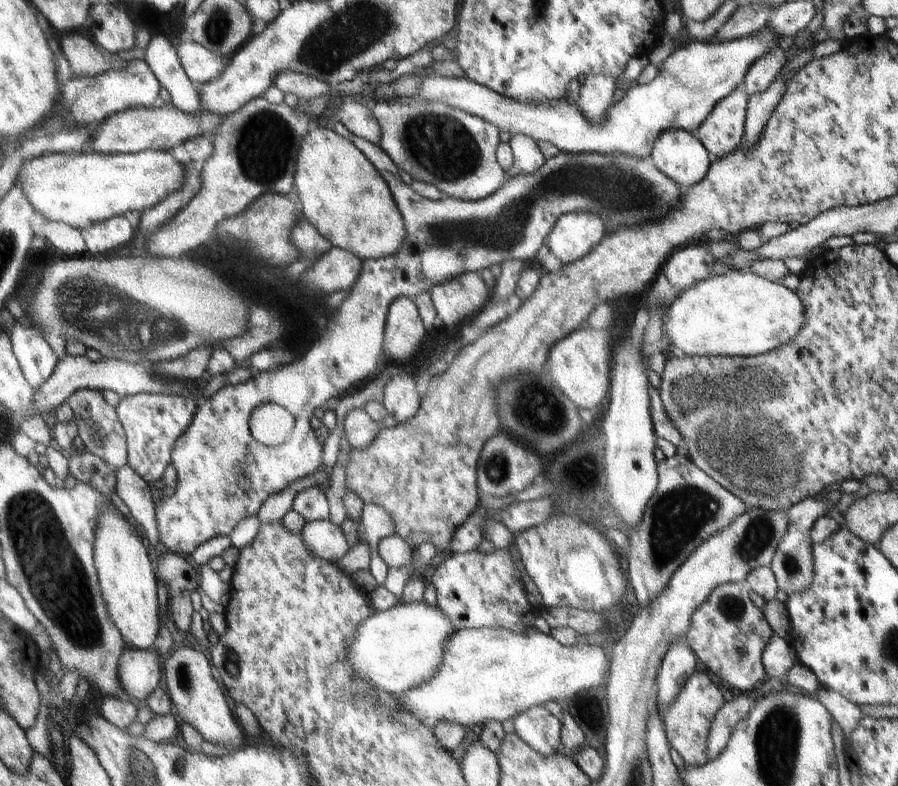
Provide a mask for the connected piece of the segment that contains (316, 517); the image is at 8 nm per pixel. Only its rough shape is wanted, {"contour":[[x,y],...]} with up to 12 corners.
{"contour":[[318,487],[295,495],[291,509],[306,522],[329,520],[329,503]]}

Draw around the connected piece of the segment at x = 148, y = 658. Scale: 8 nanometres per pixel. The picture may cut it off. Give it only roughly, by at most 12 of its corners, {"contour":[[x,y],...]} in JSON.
{"contour":[[154,646],[127,647],[118,680],[128,696],[145,701],[163,676]]}

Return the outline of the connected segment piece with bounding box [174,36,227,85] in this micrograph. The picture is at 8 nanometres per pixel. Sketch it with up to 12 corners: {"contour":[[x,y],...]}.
{"contour":[[184,36],[174,46],[190,81],[208,84],[220,76],[226,59]]}

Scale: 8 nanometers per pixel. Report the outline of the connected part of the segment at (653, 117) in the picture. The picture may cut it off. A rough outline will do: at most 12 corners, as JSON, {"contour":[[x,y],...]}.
{"contour":[[688,39],[604,124],[571,97],[526,104],[466,77],[415,76],[442,102],[560,153],[647,158],[693,132],[778,47]]}

